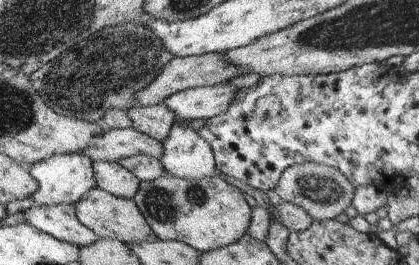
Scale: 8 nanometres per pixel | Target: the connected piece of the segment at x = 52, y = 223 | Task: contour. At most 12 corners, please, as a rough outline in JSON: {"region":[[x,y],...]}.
{"region":[[74,204],[37,205],[23,218],[79,247],[99,239]]}

